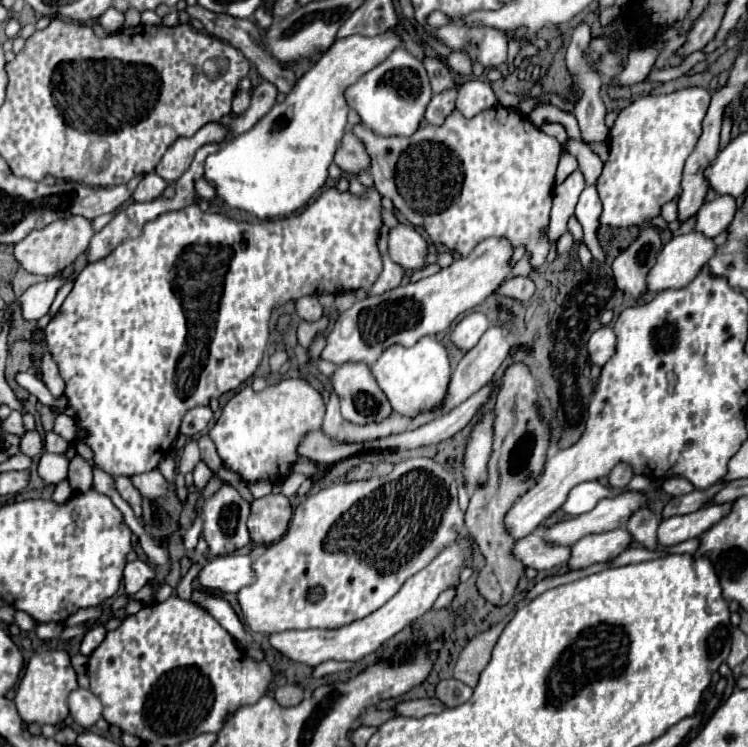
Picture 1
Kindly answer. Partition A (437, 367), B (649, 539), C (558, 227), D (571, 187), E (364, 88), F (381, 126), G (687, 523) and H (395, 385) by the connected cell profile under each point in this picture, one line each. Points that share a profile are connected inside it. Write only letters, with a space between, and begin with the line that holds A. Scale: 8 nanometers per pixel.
A H
B
C D
E F
G

